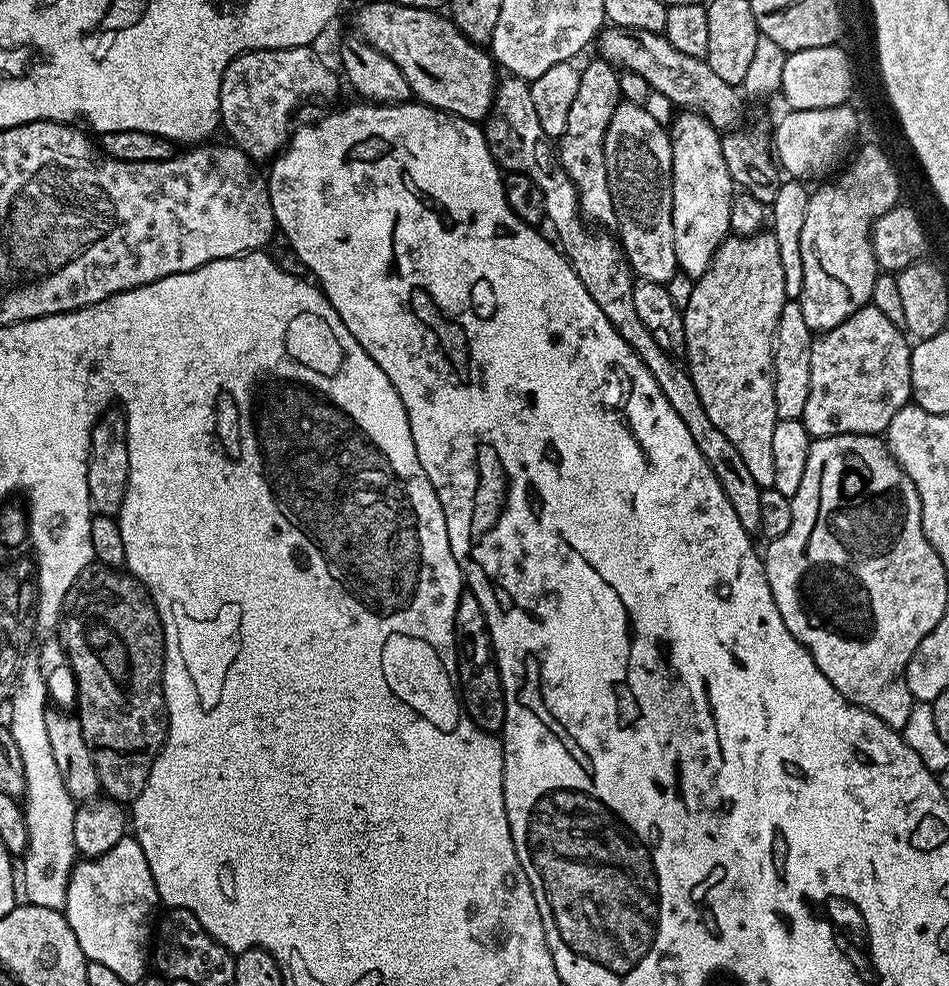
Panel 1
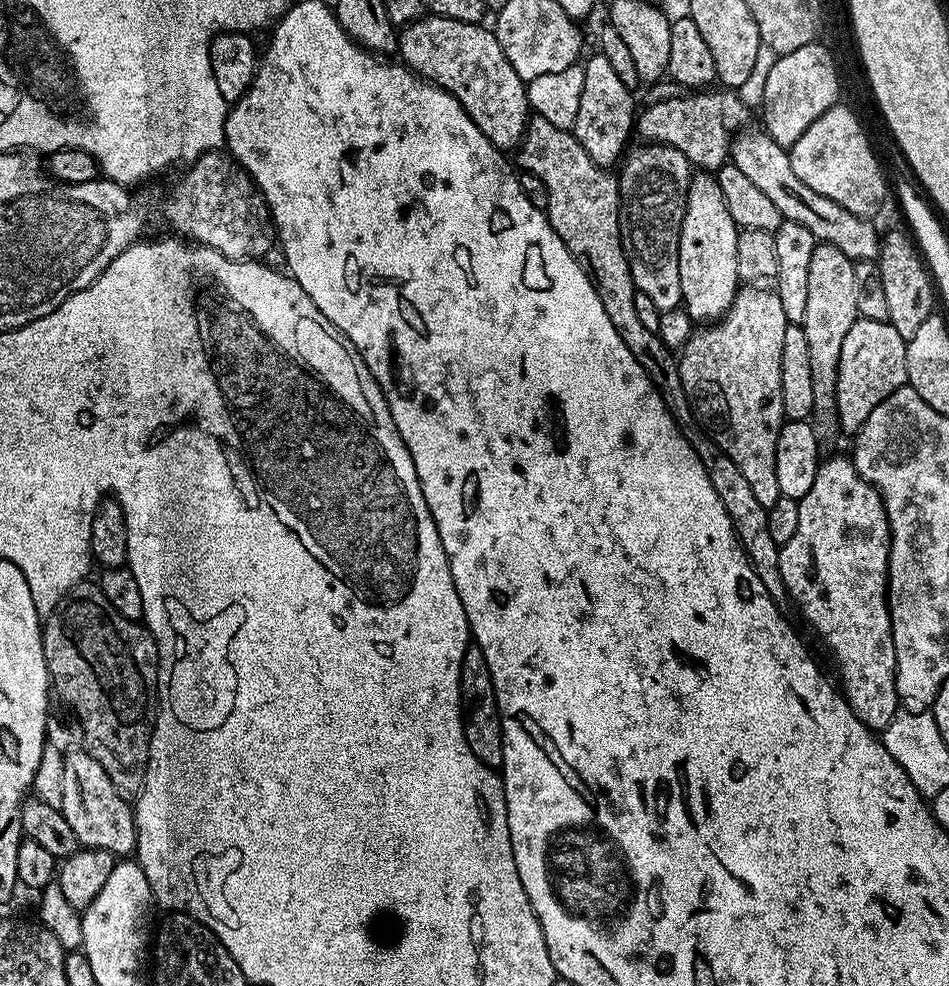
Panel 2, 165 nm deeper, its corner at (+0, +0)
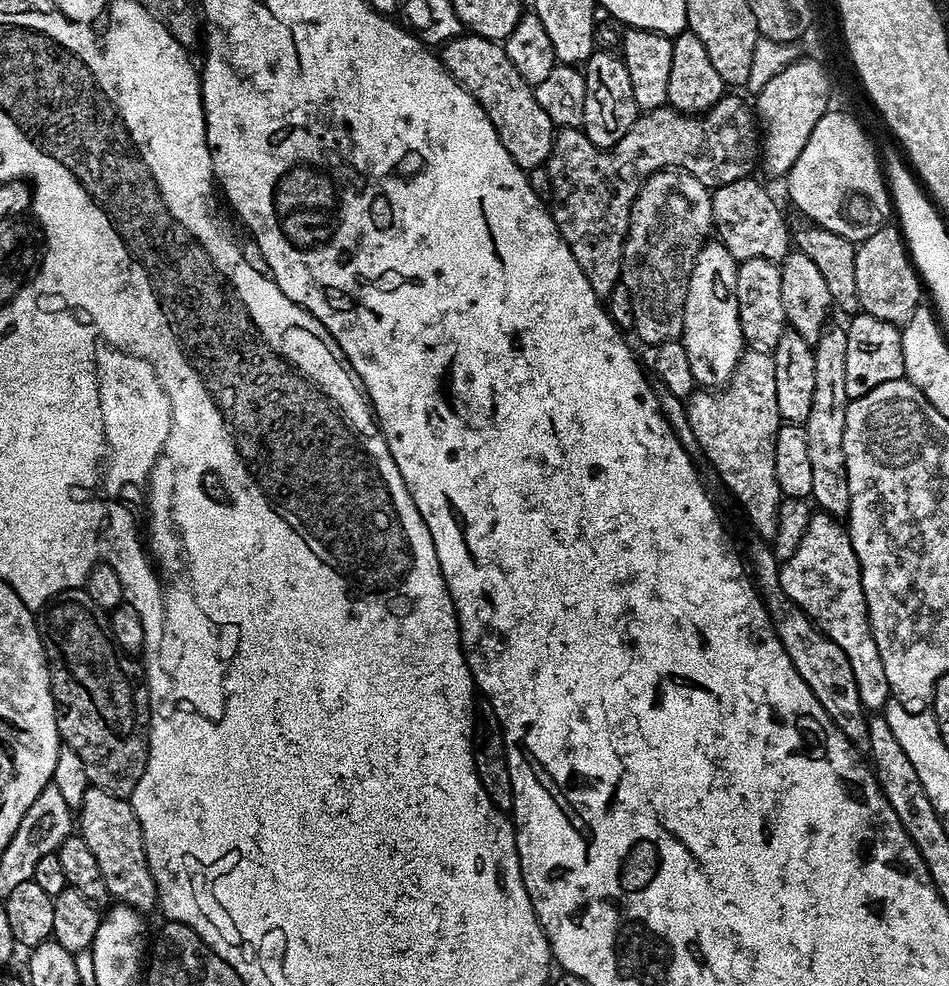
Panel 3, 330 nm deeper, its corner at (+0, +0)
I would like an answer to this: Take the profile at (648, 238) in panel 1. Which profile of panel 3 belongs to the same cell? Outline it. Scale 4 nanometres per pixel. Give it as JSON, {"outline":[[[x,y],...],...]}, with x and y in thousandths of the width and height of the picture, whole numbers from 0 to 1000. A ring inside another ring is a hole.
{"outline":[[[697,172],[677,189],[664,217],[662,240],[658,246],[655,287],[664,296],[668,314],[668,337],[684,351],[717,345],[721,340],[721,311],[727,278],[736,258],[751,238],[750,200],[736,181],[720,172]]]}

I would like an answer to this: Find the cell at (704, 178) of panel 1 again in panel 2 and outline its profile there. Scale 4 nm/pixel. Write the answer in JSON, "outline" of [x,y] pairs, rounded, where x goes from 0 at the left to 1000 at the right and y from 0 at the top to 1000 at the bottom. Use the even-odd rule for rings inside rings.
{"outline":[[[741,172],[734,173],[725,184],[723,213],[719,221],[717,248],[714,249],[714,282],[719,282],[719,311],[730,326],[754,327],[767,317],[782,285],[778,278],[778,241],[780,235],[769,213],[765,213],[765,201],[757,189],[753,177]]]}

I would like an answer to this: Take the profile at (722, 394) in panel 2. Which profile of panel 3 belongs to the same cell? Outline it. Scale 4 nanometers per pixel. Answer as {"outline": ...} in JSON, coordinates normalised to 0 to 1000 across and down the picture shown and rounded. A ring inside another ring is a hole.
{"outline":[[[789,352],[784,360],[780,362],[778,371],[773,375],[773,379],[768,383],[767,388],[762,390],[758,396],[733,396],[729,401],[724,403],[723,413],[725,415],[725,427],[727,428],[727,436],[731,436],[731,444],[736,444],[738,449],[738,458],[743,462],[757,478],[760,479],[759,487],[767,494],[767,499],[773,506],[780,510],[780,515],[784,518],[784,523],[788,526],[788,531],[793,535],[796,543],[800,547],[812,549],[816,542],[820,538],[820,513],[824,506],[822,494],[820,493],[820,481],[816,481],[816,452],[820,444],[820,436],[824,429],[820,420],[820,391],[816,388],[816,363],[812,356],[802,355],[800,353]]]}

